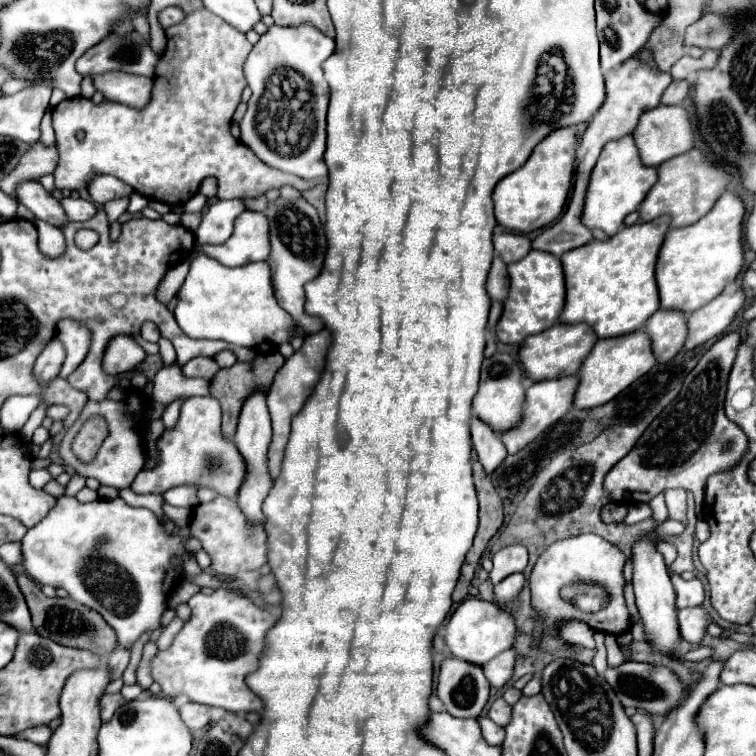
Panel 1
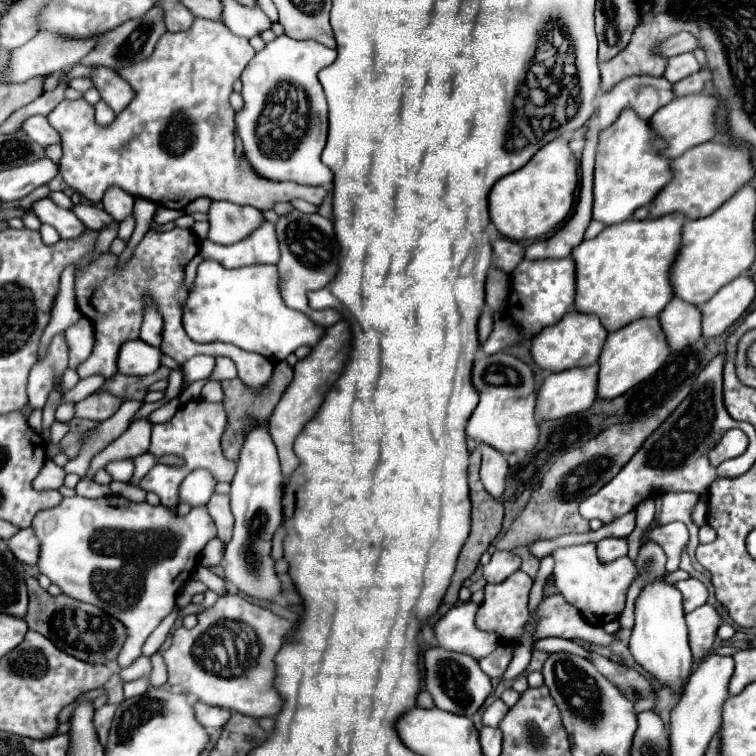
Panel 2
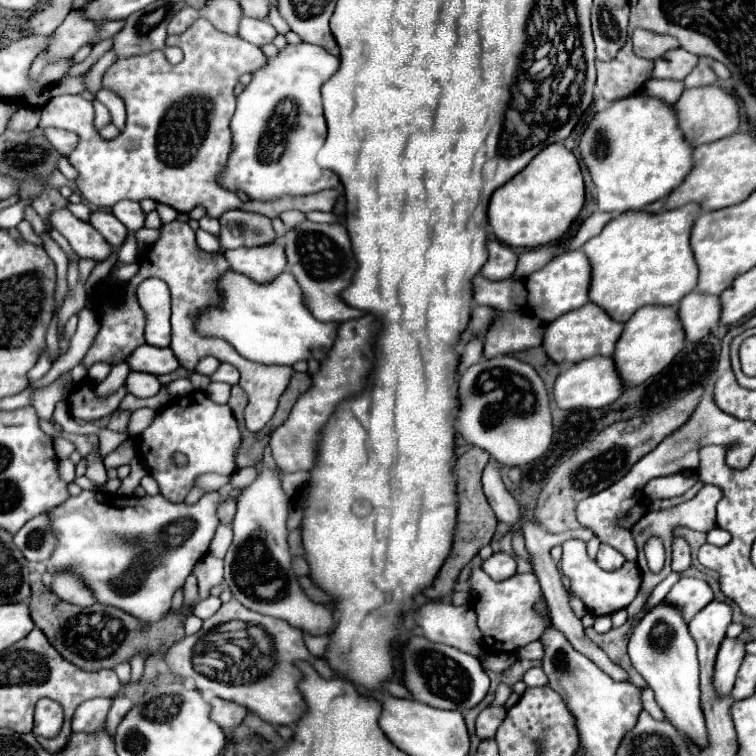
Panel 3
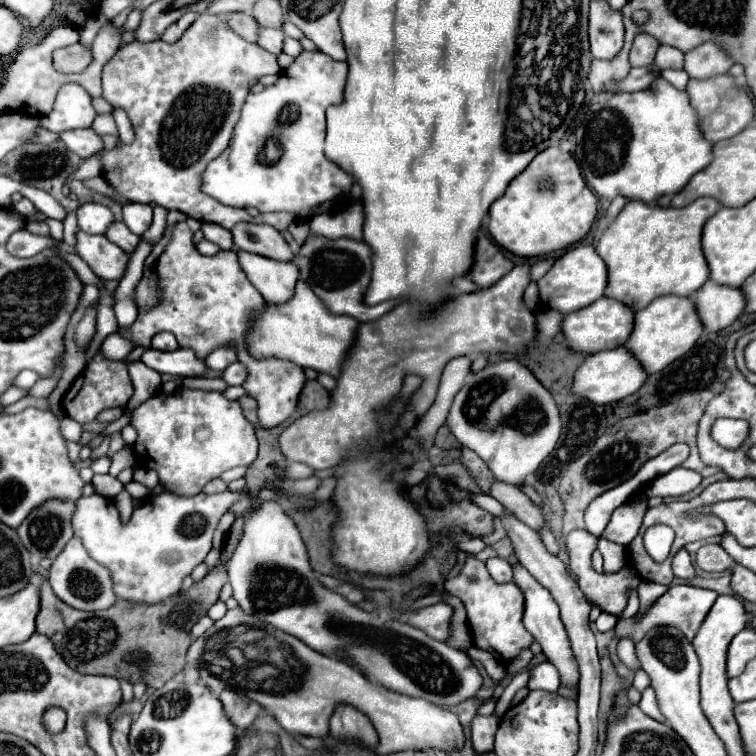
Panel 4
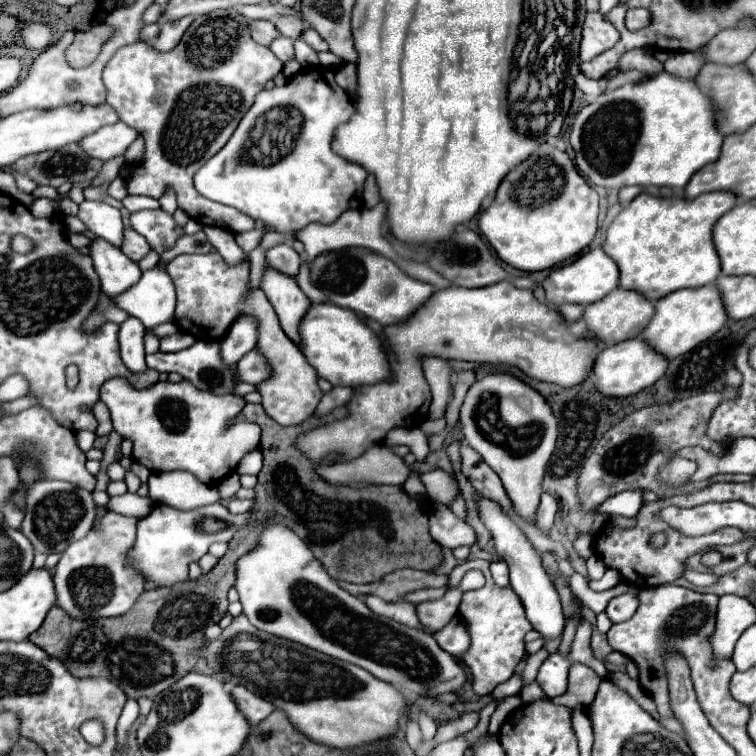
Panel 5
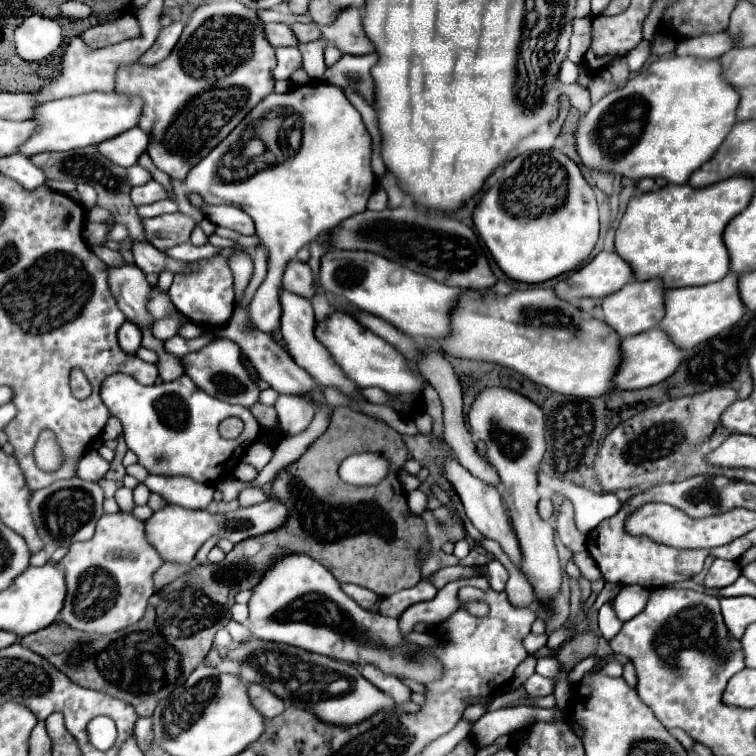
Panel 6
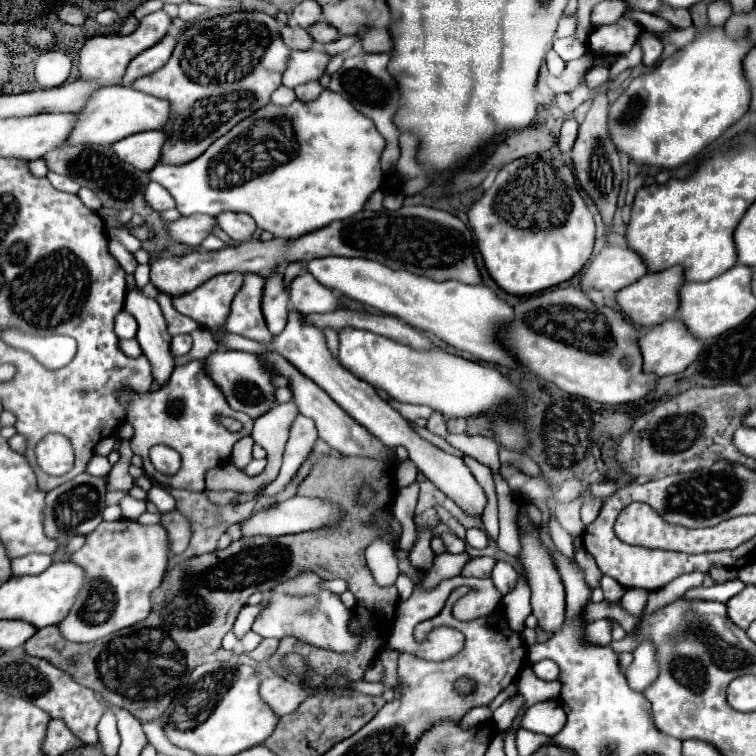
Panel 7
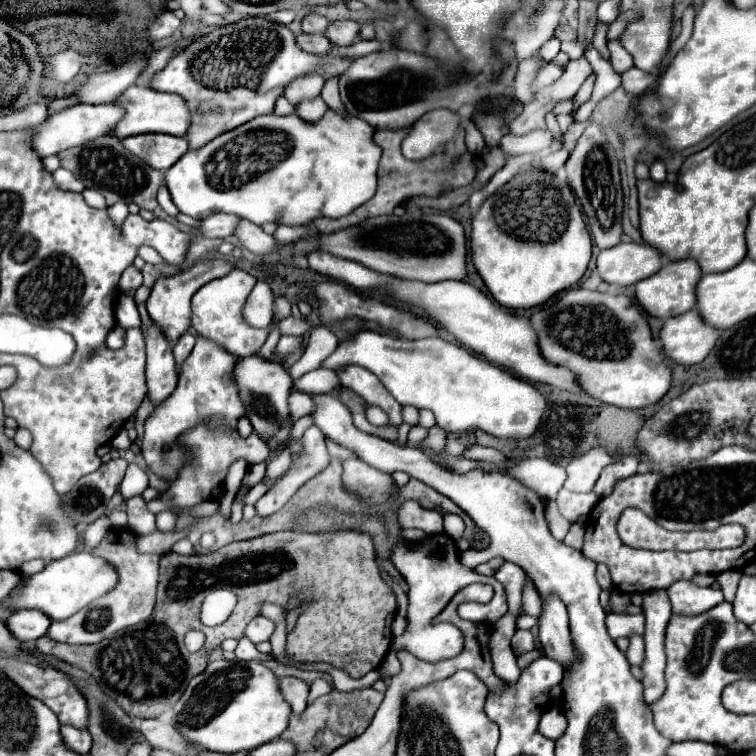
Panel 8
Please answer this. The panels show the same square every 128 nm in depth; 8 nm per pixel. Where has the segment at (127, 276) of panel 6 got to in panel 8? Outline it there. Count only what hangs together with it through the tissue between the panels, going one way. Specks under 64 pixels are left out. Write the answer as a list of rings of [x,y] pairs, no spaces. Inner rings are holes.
[[[152,324],[146,334],[146,384],[150,402],[162,404],[178,384],[178,370],[172,356],[172,344]]]

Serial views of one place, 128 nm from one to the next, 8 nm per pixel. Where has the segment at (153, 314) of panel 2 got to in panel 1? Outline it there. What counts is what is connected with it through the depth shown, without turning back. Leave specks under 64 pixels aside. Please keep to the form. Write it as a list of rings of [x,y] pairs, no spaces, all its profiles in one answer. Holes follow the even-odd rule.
[[[152,322],[142,324],[140,334],[142,334],[142,338],[148,340],[148,342],[158,342],[158,338],[160,338],[160,332],[158,332],[156,324],[152,324]]]

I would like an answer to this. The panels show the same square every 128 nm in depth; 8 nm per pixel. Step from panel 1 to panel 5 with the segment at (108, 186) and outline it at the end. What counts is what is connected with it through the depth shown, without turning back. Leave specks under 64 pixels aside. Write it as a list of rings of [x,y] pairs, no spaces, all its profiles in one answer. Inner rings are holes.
[[[164,210],[134,212],[130,222],[132,222],[132,228],[148,240],[152,250],[158,252],[158,256],[170,250],[176,244],[176,240],[184,234],[184,230],[174,222],[172,214]]]

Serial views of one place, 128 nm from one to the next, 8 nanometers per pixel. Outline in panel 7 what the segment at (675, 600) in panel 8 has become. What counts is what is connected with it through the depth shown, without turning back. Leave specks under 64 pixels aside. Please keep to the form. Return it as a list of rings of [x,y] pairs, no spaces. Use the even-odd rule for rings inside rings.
[[[728,580],[728,582],[716,584],[712,588],[700,586],[700,588],[686,590],[682,598],[688,598],[688,600],[716,600],[716,602],[726,602],[732,596],[736,596],[742,588],[744,588],[744,582],[740,582],[740,580]]]

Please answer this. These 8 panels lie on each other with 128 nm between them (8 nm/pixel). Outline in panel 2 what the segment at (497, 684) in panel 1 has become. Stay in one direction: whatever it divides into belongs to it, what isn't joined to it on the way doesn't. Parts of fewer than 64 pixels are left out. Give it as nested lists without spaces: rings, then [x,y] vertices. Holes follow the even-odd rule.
[[[500,644],[492,654],[480,660],[480,668],[490,676],[490,678],[502,678],[506,668],[512,659],[513,649],[509,644]]]

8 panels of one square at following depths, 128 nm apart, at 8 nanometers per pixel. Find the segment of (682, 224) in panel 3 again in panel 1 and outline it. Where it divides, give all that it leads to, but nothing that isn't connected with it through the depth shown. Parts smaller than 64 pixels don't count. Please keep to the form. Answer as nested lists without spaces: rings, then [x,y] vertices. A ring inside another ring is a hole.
[[[660,216],[652,222],[624,226],[608,240],[590,240],[586,246],[562,254],[566,306],[560,322],[584,322],[594,328],[598,338],[616,338],[644,328],[646,320],[660,308],[656,260],[668,230],[668,216]]]

